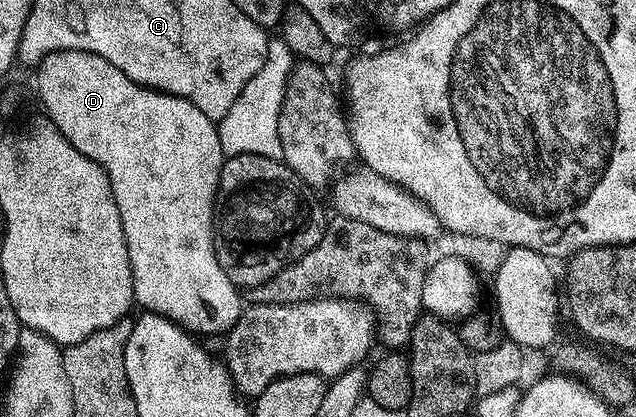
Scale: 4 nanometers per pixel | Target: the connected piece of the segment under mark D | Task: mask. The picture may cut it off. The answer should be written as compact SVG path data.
M84 50L49 52L36 66L36 72L38 72L38 96L42 99L47 114L50 115L47 116L49 123L55 124L60 130L60 134L64 134L64 138L68 138L68 142L72 142L72 146L76 146L76 150L80 150L80 154L92 158L92 162L99 164L108 174L108 182L112 186L112 194L116 198L116 210L120 210L124 238L128 242L128 258L132 266L135 301L139 305L143 304L146 307L143 309L147 313L166 316L191 334L201 334L206 337L214 336L217 332L219 334L229 332L231 326L242 317L242 311L240 303L238 304L239 289L231 285L228 274L224 274L214 253L214 199L218 193L220 170L224 159L215 121L209 120L203 112L196 110L196 106L192 102L179 96L173 96L171 92L158 92L154 88L144 88L132 78L128 78L128 74L116 70L116 66L112 66L112 62Z

